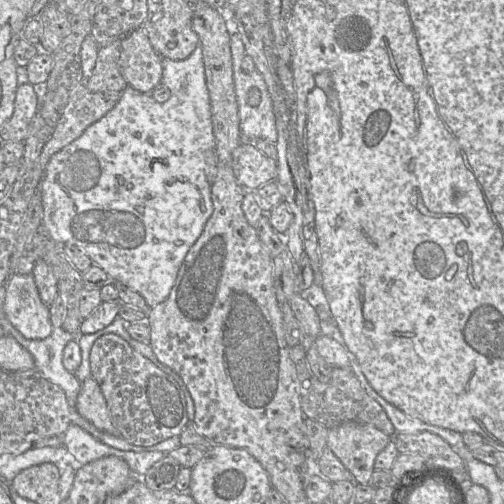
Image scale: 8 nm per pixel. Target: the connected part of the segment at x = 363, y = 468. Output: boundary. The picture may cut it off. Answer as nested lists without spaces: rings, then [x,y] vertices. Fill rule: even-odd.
[[[344,422],[329,429],[327,447],[349,470],[356,484],[368,485],[377,455],[390,436],[368,424]]]

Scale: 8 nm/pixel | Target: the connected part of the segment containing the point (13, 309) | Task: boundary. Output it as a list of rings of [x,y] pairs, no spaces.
[[[12,273],[5,284],[4,311],[11,324],[27,339],[42,340],[53,331],[49,317],[49,306],[45,305],[35,284],[32,273]]]

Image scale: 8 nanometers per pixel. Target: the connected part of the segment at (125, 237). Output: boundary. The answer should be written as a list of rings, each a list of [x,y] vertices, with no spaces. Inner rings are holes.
[[[198,45],[189,57],[181,61],[162,59],[162,67],[161,84],[166,86],[171,94],[167,101],[159,103],[150,94],[143,94],[127,86],[109,112],[91,124],[79,138],[51,156],[40,186],[44,210],[43,227],[50,237],[60,245],[73,244],[80,248],[93,261],[94,265],[102,268],[113,281],[139,293],[151,308],[154,308],[169,296],[181,263],[191,246],[201,235],[213,212],[211,184],[205,175],[205,165],[208,153],[215,147],[215,138],[212,129],[211,106],[205,79],[202,48]]]

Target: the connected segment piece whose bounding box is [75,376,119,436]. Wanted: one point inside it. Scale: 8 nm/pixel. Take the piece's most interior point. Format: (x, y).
(90, 404)

